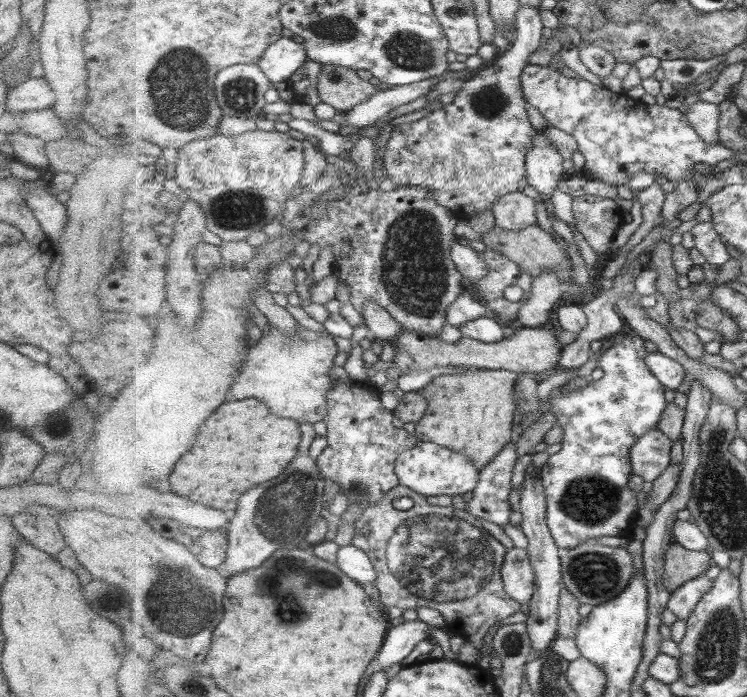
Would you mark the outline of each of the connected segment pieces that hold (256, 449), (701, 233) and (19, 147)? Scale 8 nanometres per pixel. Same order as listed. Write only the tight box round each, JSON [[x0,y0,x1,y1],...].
[[169,398,301,510],[692,222,731,267],[6,132,48,169]]

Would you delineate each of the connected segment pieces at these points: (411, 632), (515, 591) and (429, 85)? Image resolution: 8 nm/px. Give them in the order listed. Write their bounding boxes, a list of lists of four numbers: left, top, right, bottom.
[[377,618,431,670],[502,547,536,613],[345,77,439,128]]

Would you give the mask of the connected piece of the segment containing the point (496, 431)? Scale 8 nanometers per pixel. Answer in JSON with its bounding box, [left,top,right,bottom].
[415,367,520,471]

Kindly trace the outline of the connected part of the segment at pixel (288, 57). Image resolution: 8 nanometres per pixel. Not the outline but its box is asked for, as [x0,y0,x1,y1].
[259,37,308,85]

